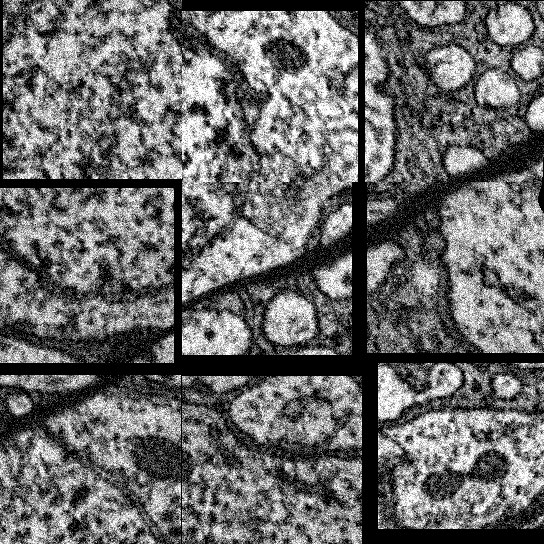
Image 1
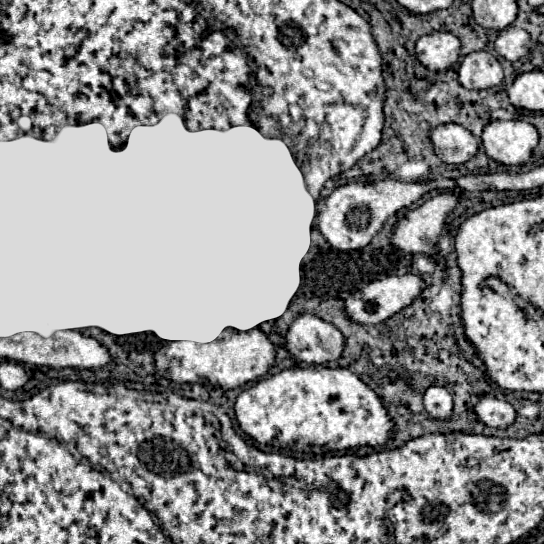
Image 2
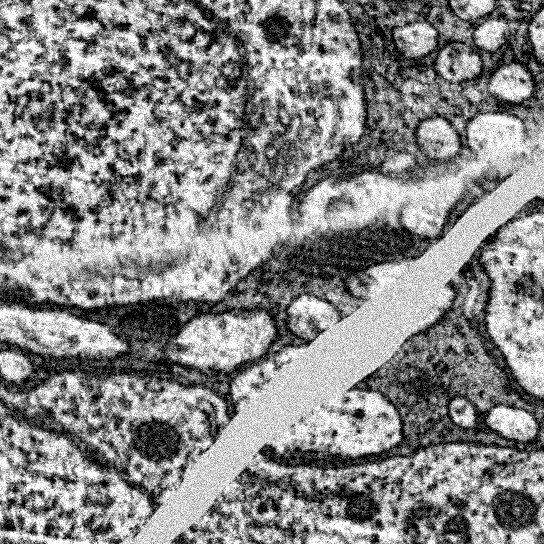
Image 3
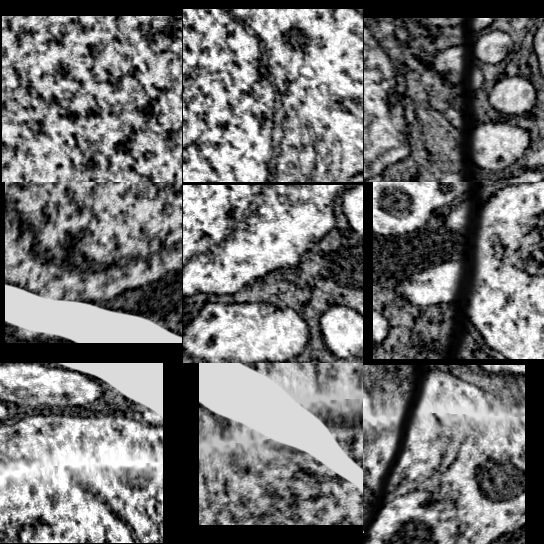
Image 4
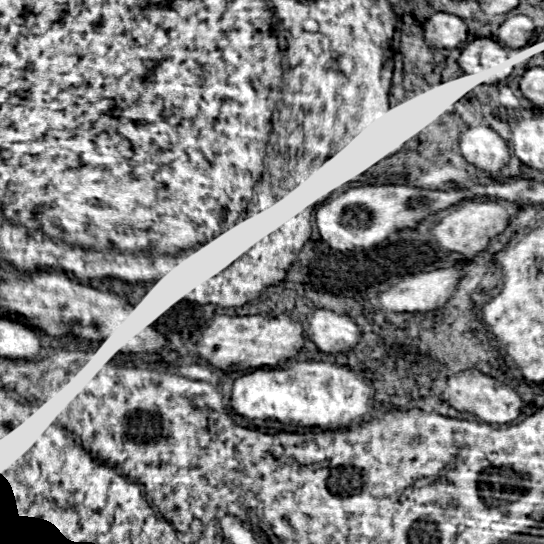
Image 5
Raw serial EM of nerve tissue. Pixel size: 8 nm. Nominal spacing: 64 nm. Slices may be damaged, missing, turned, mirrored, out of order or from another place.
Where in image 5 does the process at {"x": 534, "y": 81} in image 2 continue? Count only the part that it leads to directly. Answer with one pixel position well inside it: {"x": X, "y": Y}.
{"x": 540, "y": 86}

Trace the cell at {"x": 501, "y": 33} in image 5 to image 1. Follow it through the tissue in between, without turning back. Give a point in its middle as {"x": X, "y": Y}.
{"x": 530, "y": 63}

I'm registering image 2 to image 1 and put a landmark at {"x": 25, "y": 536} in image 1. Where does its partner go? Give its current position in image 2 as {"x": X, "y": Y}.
{"x": 35, "y": 538}

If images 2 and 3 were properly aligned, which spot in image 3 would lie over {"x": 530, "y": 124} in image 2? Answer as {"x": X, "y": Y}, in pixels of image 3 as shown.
{"x": 511, "y": 116}

